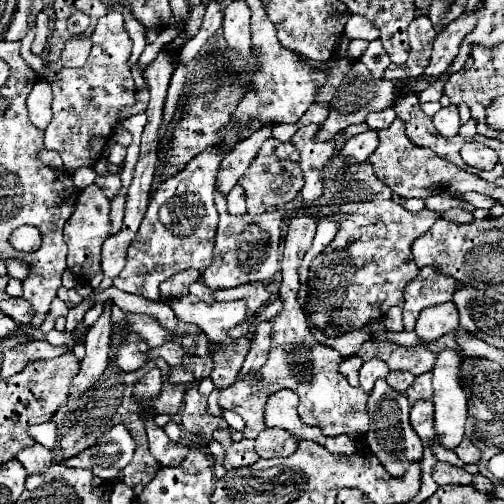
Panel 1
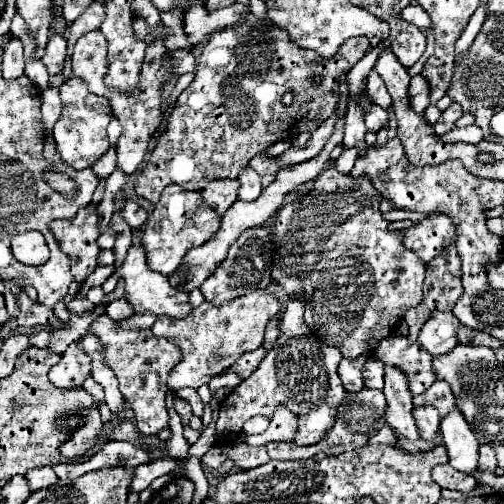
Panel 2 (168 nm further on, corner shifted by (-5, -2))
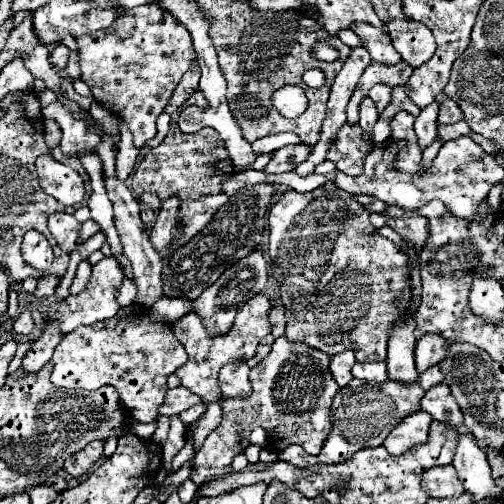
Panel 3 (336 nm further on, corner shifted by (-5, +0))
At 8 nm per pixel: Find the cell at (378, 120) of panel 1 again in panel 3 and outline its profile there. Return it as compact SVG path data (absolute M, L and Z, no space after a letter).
M365 97L361 101L361 117L359 117L359 127L363 131L363 139L365 141L371 141L371 131L373 131L377 119L379 119L377 107L373 105L373 101L369 97Z

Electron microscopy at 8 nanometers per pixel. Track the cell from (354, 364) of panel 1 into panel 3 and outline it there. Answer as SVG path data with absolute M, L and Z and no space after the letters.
M343 351L343 353L333 355L329 369L331 369L335 381L339 383L339 387L345 387L353 379L353 375L351 375L353 365L355 365L355 353L353 351Z

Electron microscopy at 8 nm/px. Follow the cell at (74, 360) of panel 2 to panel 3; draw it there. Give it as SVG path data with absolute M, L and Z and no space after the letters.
M136 303L129 307L120 308L113 319L97 321L95 325L89 327L77 327L75 331L67 333L63 341L57 345L53 353L53 373L51 373L51 383L57 387L65 389L97 389L103 385L113 385L121 397L121 403L125 409L131 413L133 419L139 423L153 423L159 417L159 407L163 405L165 391L167 391L167 377L175 373L177 367L187 363L187 353L185 347L175 339L171 325L165 323L153 323L145 315L145 309Z

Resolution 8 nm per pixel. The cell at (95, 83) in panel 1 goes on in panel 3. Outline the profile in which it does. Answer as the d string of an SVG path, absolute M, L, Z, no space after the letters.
M59 101L45 105L43 117L53 119L61 127L63 139L59 147L67 157L73 157L79 153L95 153L95 149L101 145L101 137L91 129L89 121L73 117L69 107Z

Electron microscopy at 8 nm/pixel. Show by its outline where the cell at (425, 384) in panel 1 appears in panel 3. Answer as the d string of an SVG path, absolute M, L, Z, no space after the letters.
M445 383L433 385L433 389L425 393L425 397L421 399L421 409L433 415L435 421L441 421L453 427L463 425L463 413Z

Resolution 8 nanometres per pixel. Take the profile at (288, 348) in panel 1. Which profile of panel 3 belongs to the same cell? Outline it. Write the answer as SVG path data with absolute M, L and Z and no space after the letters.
M285 335L275 339L271 353L259 365L255 365L249 373L249 381L253 385L251 395L249 397L233 397L233 399L223 401L223 419L221 419L219 427L205 439L203 447L195 453L195 473L193 473L191 481L201 485L213 475L229 473L231 459L249 445L249 433L257 425L267 431L267 441L269 441L271 449L279 451L279 449L285 449L287 445L295 443L295 445L301 445L309 455L317 455L321 451L325 437L331 431L331 415L329 413L331 413L333 397L339 391L339 385L335 383L335 379L329 371L329 363L331 363L329 355L325 355L319 349L309 347L307 343L289 341Z

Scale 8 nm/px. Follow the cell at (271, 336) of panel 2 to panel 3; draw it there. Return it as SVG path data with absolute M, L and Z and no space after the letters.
M273 307L271 313L271 335L281 337L285 333L285 309L283 307Z

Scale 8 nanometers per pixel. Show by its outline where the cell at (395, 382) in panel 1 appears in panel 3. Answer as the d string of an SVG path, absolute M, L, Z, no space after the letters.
M433 365L433 367L425 369L423 373L419 373L419 385L421 385L425 391L431 389L433 385L441 383L441 381L443 381L443 373L441 373L439 365Z

